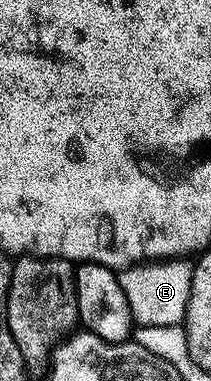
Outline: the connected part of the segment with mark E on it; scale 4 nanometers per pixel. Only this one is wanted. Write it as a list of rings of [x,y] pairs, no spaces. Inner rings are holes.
[[[164,259],[130,265],[122,270],[118,274],[119,287],[129,305],[132,322],[145,327],[183,325],[187,320],[192,268],[192,262],[187,259]]]

